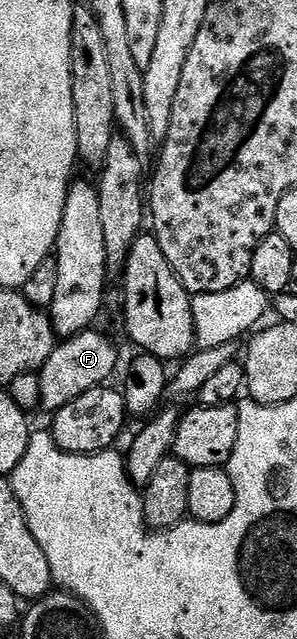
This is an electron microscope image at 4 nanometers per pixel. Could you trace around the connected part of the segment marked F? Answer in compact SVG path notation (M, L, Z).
M96 328L86 329L84 333L62 340L54 349L51 359L40 369L41 391L44 408L56 411L71 403L71 399L79 399L83 391L91 391L95 387L105 385L108 377L117 369L117 349L113 341Z

